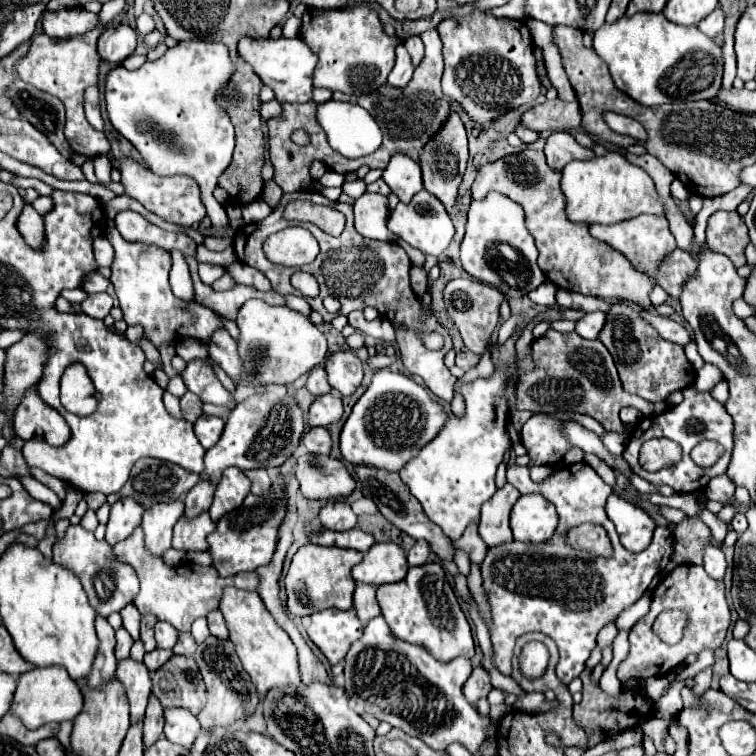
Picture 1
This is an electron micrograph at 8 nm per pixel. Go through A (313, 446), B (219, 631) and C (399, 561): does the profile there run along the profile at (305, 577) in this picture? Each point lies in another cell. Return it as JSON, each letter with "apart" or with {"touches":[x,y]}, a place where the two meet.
{"A":"apart","B":"apart","C":{"touches":[351,569]}}

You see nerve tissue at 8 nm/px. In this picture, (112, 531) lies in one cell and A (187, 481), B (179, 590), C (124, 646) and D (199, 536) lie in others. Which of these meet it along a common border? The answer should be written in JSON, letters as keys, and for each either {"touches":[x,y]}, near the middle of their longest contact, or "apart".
{"A":{"touches":[130,499]},"B":{"touches":[127,537]},"C":"apart","D":"apart"}

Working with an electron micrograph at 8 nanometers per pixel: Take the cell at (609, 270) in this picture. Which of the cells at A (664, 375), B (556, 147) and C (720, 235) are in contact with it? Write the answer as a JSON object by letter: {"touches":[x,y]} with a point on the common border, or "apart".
{"A":{"touches":[627,302]},"B":{"touches":[547,162]},"C":"apart"}

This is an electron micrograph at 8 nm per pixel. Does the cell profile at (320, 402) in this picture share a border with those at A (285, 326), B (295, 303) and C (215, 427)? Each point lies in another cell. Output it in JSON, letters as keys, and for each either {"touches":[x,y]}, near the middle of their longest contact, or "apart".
{"A":"apart","B":"apart","C":"apart"}

